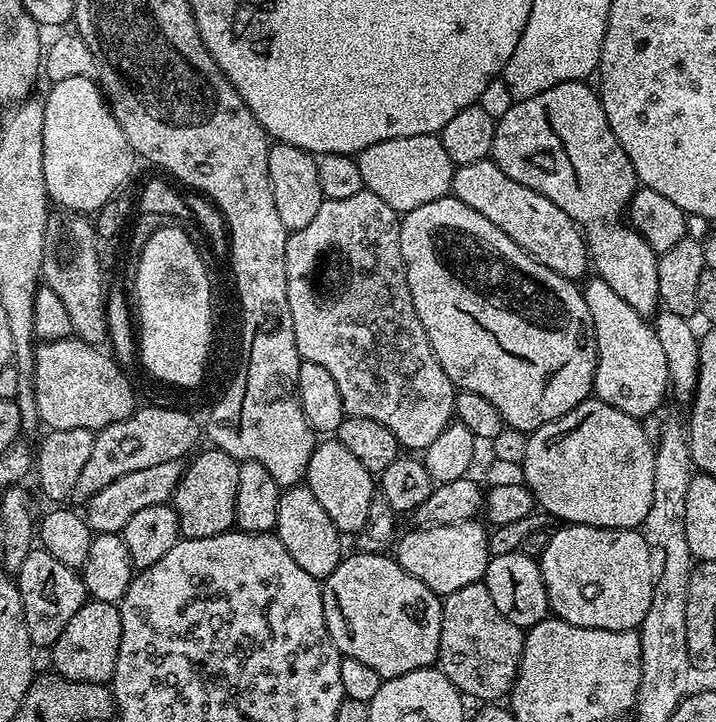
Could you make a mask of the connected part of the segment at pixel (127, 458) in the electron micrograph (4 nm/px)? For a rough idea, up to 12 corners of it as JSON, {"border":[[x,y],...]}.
{"border":[[137,407],[95,433],[75,499],[187,457],[202,436],[180,408]]}

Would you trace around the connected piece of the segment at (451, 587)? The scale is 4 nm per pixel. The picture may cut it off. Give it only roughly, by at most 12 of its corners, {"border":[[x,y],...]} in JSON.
{"border":[[479,519],[417,527],[394,558],[443,598],[481,583],[489,562]]}

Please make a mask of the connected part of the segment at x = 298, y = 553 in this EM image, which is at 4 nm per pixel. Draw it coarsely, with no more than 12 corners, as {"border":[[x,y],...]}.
{"border":[[307,486],[281,491],[274,535],[318,581],[342,533]]}

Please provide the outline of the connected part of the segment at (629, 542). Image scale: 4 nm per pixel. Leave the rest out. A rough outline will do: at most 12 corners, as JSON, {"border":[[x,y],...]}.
{"border":[[564,524],[538,558],[551,615],[631,632],[650,610],[643,531]]}

